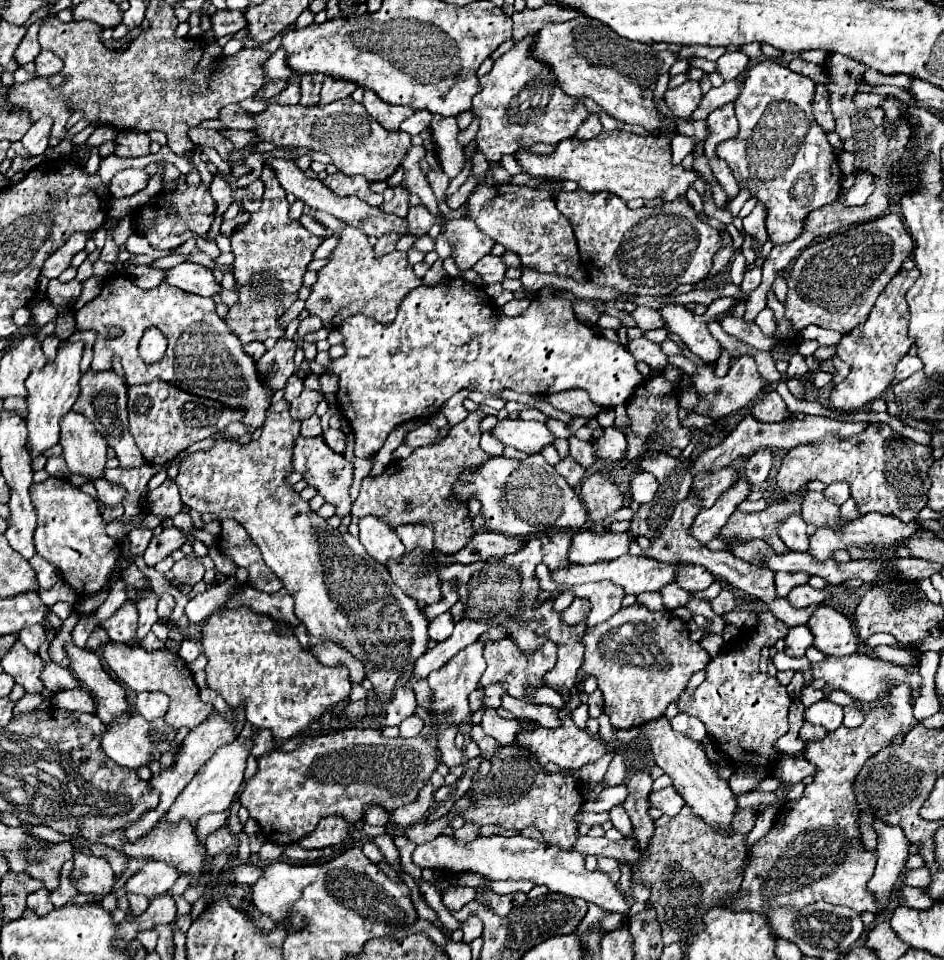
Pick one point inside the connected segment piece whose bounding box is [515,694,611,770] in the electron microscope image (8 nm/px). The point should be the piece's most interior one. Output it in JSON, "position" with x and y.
{"position":[567,746]}

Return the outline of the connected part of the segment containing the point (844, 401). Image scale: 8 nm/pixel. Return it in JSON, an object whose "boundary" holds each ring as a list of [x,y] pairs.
{"boundary":[[[901,268],[897,272],[897,276],[893,276],[891,284],[877,298],[867,322],[861,324],[861,328],[845,334],[841,338],[841,342],[837,344],[837,356],[843,362],[851,364],[851,372],[845,378],[845,382],[837,384],[835,390],[831,392],[831,406],[835,410],[843,410],[843,412],[861,410],[867,402],[877,400],[891,386],[897,362],[913,346],[913,340],[907,336],[909,306],[905,302],[905,292],[911,288],[911,284],[913,284],[913,280],[917,280],[917,276],[919,276],[917,268],[913,268],[913,270]]]}

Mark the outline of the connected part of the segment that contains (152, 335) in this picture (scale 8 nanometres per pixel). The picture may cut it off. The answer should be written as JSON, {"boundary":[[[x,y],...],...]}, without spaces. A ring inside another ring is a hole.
{"boundary":[[[149,328],[143,338],[141,338],[141,344],[139,344],[139,354],[145,362],[155,362],[159,360],[167,350],[167,342],[165,342],[165,336],[157,330],[157,328]]]}

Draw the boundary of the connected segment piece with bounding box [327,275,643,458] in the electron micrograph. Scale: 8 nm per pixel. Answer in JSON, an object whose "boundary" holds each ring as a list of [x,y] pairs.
{"boundary":[[[457,275],[447,282],[441,282],[437,286],[419,286],[415,290],[411,290],[405,300],[401,302],[399,306],[399,312],[395,316],[395,320],[391,324],[379,324],[377,320],[369,318],[369,316],[351,316],[349,320],[343,320],[337,328],[343,336],[345,336],[345,348],[347,348],[347,354],[339,360],[333,360],[333,368],[327,370],[327,372],[333,372],[339,376],[339,392],[337,392],[337,402],[339,402],[339,408],[343,410],[345,418],[349,420],[349,424],[353,426],[355,430],[355,456],[359,458],[367,458],[369,454],[377,452],[385,438],[389,436],[389,432],[403,424],[403,422],[409,422],[409,420],[423,420],[423,418],[431,418],[433,414],[439,412],[439,408],[459,390],[479,390],[479,392],[489,392],[489,394],[495,394],[495,392],[501,392],[505,388],[513,390],[513,392],[527,392],[527,394],[555,394],[555,392],[565,392],[565,390],[571,390],[571,388],[581,388],[581,390],[587,390],[589,392],[589,398],[593,400],[593,404],[599,404],[603,408],[615,408],[623,402],[627,402],[627,398],[635,392],[635,388],[643,382],[643,376],[639,374],[639,370],[635,368],[635,358],[621,346],[621,344],[615,344],[615,342],[609,342],[605,340],[603,336],[595,334],[587,324],[579,324],[579,320],[575,318],[575,312],[571,308],[571,302],[561,298],[559,292],[555,292],[553,288],[543,288],[537,292],[537,298],[531,300],[529,304],[529,310],[525,310],[521,316],[515,316],[515,318],[509,318],[505,316],[503,312],[497,312],[491,298],[485,294],[483,288],[473,285],[473,283],[467,281],[462,275]]]}

